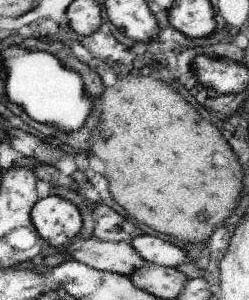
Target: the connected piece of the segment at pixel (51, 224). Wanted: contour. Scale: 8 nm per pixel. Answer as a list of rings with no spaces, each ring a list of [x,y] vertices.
[[[56,195],[36,201],[30,217],[36,229],[34,235],[40,235],[50,247],[66,245],[78,235],[82,223],[78,209],[70,201]]]

